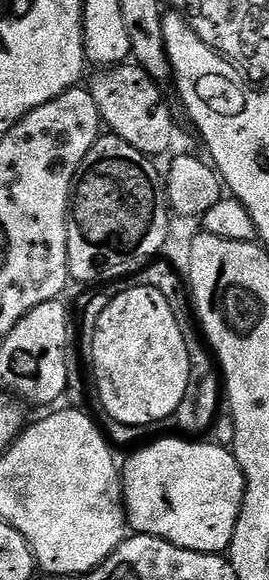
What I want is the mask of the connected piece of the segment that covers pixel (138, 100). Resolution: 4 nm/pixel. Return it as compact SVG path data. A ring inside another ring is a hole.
M122 63L97 71L91 92L102 122L114 137L122 137L146 157L165 153L173 141L173 113L161 98L162 86L150 73L136 63Z

